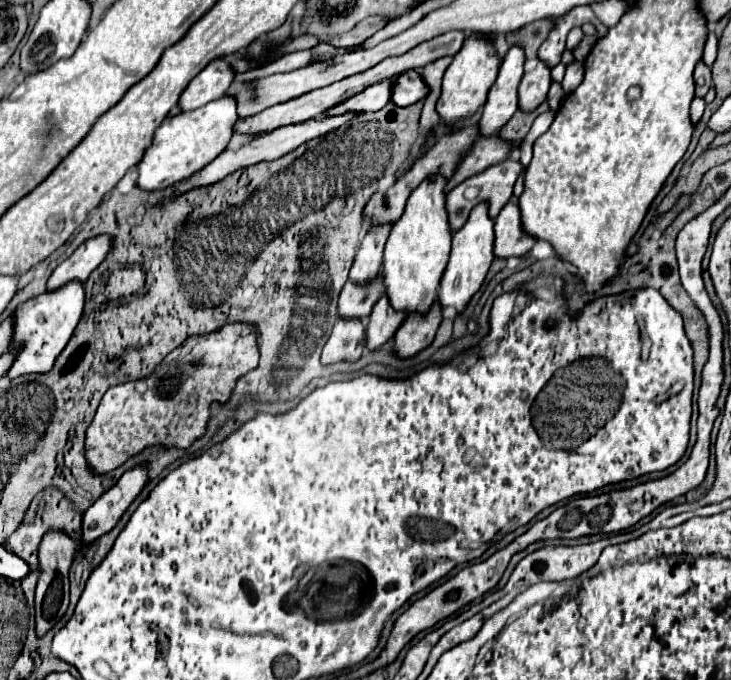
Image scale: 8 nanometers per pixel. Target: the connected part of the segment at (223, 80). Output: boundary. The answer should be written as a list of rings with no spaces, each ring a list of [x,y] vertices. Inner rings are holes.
[[[223,58],[213,60],[183,90],[183,94],[181,94],[179,102],[177,102],[181,112],[197,110],[197,108],[201,108],[201,106],[225,96],[227,88],[233,82],[233,76],[235,74],[233,74],[231,66]]]

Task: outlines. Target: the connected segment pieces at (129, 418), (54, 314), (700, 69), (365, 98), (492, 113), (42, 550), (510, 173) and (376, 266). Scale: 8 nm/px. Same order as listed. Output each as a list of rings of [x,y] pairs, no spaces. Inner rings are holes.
[[[249,322],[225,324],[217,332],[191,336],[187,338],[175,352],[165,356],[165,360],[145,378],[131,380],[121,386],[113,386],[105,392],[97,414],[87,428],[85,438],[85,460],[93,474],[107,474],[123,466],[131,456],[141,454],[147,448],[181,448],[187,450],[197,438],[201,438],[207,430],[207,422],[211,418],[211,404],[225,404],[235,388],[235,382],[247,372],[255,370],[259,364],[259,346],[257,346],[257,328]]]
[[[79,282],[65,284],[65,288],[59,288],[55,292],[45,292],[37,298],[31,298],[31,300],[19,304],[13,312],[15,330],[13,330],[13,340],[11,340],[11,348],[15,348],[17,354],[15,354],[15,362],[9,368],[7,376],[17,378],[23,374],[49,372],[53,368],[59,352],[69,342],[69,338],[81,318],[83,304],[85,304],[85,290],[83,290],[83,284],[79,284]]]
[[[703,58],[697,62],[697,68],[694,70],[694,80],[695,94],[703,98],[707,94],[707,90],[711,88],[711,68],[705,66]]]
[[[383,80],[379,84],[373,84],[369,88],[365,88],[361,94],[329,108],[323,118],[329,118],[329,116],[341,116],[345,112],[377,112],[381,110],[387,102],[389,102],[389,94],[391,94],[391,86],[393,86],[393,80]]]
[[[513,46],[505,60],[501,62],[499,76],[489,90],[489,98],[483,106],[483,114],[479,118],[479,134],[481,136],[497,136],[501,128],[509,122],[509,118],[517,110],[517,88],[523,76],[525,54],[519,46]]]
[[[47,532],[41,540],[39,546],[39,582],[37,582],[37,590],[35,590],[35,634],[37,638],[45,636],[67,612],[69,606],[69,566],[73,560],[73,554],[77,550],[77,542],[69,536],[65,536],[65,532]]]
[[[507,158],[507,160],[499,162],[499,164],[489,166],[485,172],[469,178],[469,180],[465,180],[465,182],[461,182],[457,188],[453,188],[453,190],[447,194],[447,198],[445,198],[445,210],[447,210],[447,216],[449,216],[451,232],[457,232],[457,230],[465,224],[465,220],[469,218],[469,212],[471,212],[477,204],[481,204],[481,202],[487,204],[487,208],[489,208],[489,218],[495,218],[495,216],[499,214],[499,210],[509,202],[509,198],[511,198],[511,194],[513,194],[513,184],[515,184],[515,180],[517,180],[517,176],[519,176],[521,172],[523,172],[523,166],[521,166],[519,162]]]
[[[389,224],[371,228],[367,236],[363,238],[363,244],[355,256],[353,268],[349,272],[349,280],[355,284],[369,284],[373,282],[381,272],[381,258],[383,258],[383,246],[389,236]]]

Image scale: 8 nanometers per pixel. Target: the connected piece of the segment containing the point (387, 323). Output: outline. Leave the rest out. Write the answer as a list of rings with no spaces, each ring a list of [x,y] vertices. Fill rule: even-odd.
[[[381,296],[377,300],[377,304],[373,306],[369,324],[365,328],[365,342],[367,342],[365,348],[367,350],[381,348],[389,338],[393,338],[393,334],[397,332],[397,328],[401,326],[403,320],[405,320],[405,314],[393,310],[389,300],[385,296]]]

